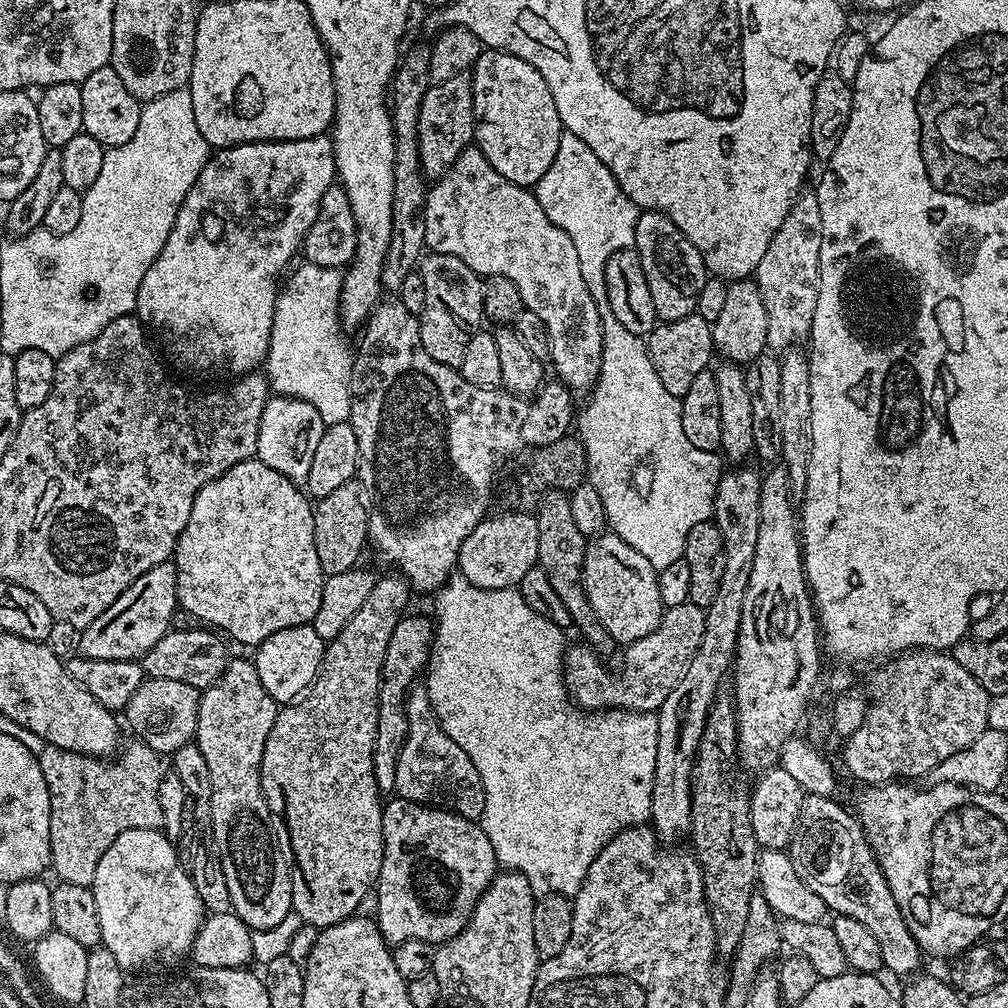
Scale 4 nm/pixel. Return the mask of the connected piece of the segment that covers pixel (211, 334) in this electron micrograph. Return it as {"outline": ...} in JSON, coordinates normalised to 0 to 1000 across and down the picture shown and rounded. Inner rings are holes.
{"outline":[[[324,134],[299,139],[268,139],[261,143],[233,143],[230,147],[219,147],[207,154],[200,173],[196,173],[192,185],[188,185],[188,192],[185,192],[173,216],[173,224],[169,228],[169,236],[165,236],[165,244],[161,244],[159,254],[153,256],[149,268],[145,268],[145,276],[141,276],[141,284],[137,284],[134,313],[154,336],[155,333],[159,336],[159,341],[163,344],[164,351],[171,356],[173,364],[184,365],[187,369],[199,369],[202,373],[237,375],[255,368],[265,358],[278,269],[281,271],[288,256],[299,249],[303,232],[308,224],[312,224],[312,216],[315,216],[319,192],[323,192],[323,188],[333,178],[331,149]]]}

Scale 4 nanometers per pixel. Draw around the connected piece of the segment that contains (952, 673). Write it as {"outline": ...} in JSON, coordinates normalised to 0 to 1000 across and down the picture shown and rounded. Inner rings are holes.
{"outline":[[[939,646],[895,647],[869,662],[873,661],[861,671],[859,690],[863,697],[857,707],[855,720],[851,720],[851,724],[847,724],[847,728],[836,735],[837,758],[842,768],[849,774],[855,774],[853,776],[856,779],[884,778],[905,772],[901,770],[920,771],[927,760],[958,744],[958,740],[962,740],[962,736],[966,736],[966,732],[970,732],[970,728],[981,721],[980,687],[966,677],[966,669],[962,669],[962,665],[954,665],[954,661],[950,661],[950,657]]]}

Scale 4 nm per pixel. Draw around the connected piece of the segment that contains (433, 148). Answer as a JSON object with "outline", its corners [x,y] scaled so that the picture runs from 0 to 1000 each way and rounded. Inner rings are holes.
{"outline":[[[467,74],[442,77],[442,81],[426,86],[423,97],[419,97],[419,109],[415,113],[417,169],[426,180],[432,181],[440,175],[454,153],[458,153],[458,149],[469,142],[471,126]]]}

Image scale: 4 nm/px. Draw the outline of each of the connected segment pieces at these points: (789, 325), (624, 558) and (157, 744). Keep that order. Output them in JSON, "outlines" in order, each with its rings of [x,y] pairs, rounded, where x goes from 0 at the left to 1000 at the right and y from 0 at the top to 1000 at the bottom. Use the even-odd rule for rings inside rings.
{"outlines":[[[[798,188],[776,224],[772,224],[748,271],[756,300],[760,300],[760,335],[767,350],[789,346],[806,332],[808,304],[812,304],[814,248],[815,212],[812,208],[812,196],[809,189]]],[[[606,526],[583,536],[577,577],[593,617],[612,640],[622,641],[633,637],[633,633],[641,633],[659,612],[660,601],[654,589],[651,563],[645,562],[629,542],[621,542],[621,538]]],[[[145,673],[137,685],[133,685],[129,696],[125,696],[121,710],[127,713],[136,735],[149,740],[154,746],[170,748],[179,742],[187,742],[194,733],[196,700],[199,684],[185,681],[185,677],[173,677],[169,673]]]]}

